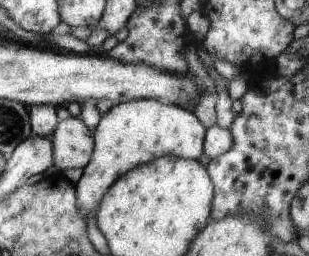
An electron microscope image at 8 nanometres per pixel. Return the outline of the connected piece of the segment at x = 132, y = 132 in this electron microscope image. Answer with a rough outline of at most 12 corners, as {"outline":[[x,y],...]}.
{"outline":[[153,98],[115,104],[75,185],[81,214],[137,166],[197,159],[208,127]]}

